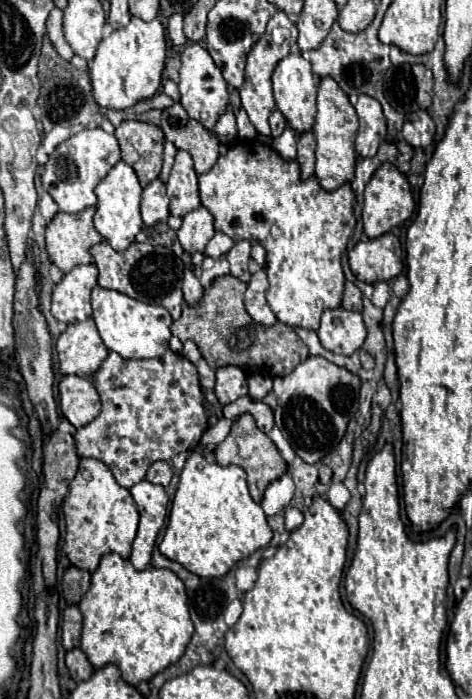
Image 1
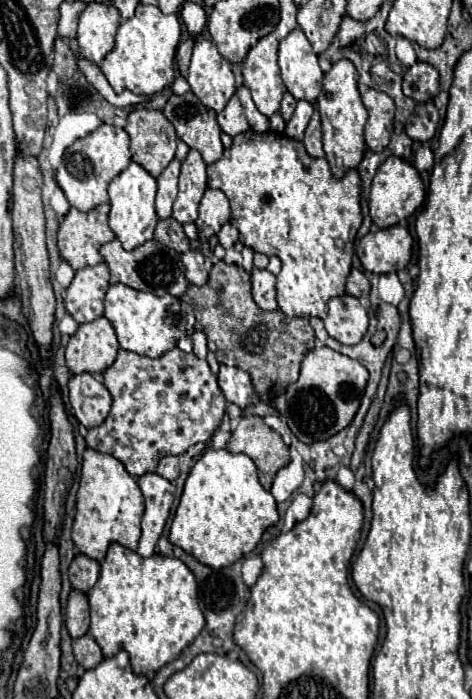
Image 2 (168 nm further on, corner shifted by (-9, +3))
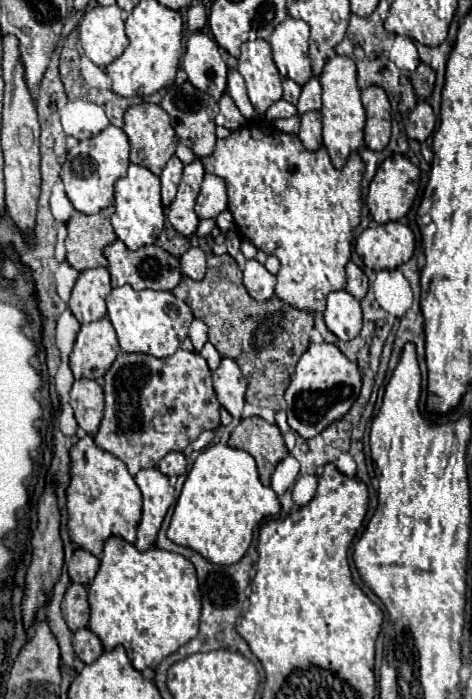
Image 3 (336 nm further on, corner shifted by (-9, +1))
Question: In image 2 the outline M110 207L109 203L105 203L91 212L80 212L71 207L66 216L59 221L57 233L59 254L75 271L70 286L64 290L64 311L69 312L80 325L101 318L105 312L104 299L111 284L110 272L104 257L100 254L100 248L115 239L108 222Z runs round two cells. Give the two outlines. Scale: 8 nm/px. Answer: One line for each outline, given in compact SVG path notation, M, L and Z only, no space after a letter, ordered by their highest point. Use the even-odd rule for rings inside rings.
M105 203L97 206L91 212L80 212L71 207L66 216L59 221L57 233L59 254L61 254L61 259L68 262L74 271L88 266L97 266L104 261L104 257L100 254L100 248L103 244L115 239L115 234L108 222L110 207L109 203Z
M105 261L97 266L88 266L75 271L74 279L68 289L64 290L64 311L69 312L72 318L80 325L82 323L93 322L96 318L101 318L104 315L104 299L111 284L110 272Z

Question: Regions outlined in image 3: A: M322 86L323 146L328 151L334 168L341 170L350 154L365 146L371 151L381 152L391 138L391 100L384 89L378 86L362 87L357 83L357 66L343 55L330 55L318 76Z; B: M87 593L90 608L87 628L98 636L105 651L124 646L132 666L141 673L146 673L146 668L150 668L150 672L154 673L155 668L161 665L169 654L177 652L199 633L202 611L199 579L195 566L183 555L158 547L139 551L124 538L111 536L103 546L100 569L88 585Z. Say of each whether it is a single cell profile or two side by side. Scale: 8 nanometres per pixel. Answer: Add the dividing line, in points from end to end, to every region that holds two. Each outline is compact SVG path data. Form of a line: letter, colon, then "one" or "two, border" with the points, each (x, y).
A: two, border (361, 88), (360, 101), (366, 116), (363, 127), (364, 145)
B: one

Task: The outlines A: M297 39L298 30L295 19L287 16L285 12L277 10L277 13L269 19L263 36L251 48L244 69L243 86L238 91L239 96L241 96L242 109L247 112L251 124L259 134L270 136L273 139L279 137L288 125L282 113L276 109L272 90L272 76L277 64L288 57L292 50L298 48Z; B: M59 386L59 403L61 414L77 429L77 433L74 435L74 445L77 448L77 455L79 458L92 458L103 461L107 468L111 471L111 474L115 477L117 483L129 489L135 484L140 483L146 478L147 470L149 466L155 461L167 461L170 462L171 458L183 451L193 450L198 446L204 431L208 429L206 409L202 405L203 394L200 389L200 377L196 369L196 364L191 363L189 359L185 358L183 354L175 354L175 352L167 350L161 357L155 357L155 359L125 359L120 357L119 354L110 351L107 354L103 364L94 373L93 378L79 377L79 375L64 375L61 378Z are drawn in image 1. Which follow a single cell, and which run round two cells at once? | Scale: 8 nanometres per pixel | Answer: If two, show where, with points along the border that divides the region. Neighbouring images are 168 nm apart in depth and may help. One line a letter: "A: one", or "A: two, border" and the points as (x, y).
A: two, border (275, 108), (268, 117), (270, 135)
B: two, border (92, 379), (91, 382), (99, 397), (100, 411), (89, 422), (77, 429)

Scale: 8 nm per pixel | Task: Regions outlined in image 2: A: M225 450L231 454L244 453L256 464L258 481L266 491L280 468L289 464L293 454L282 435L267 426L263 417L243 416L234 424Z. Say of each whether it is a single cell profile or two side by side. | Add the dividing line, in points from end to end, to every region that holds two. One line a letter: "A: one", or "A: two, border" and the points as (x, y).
A: one

